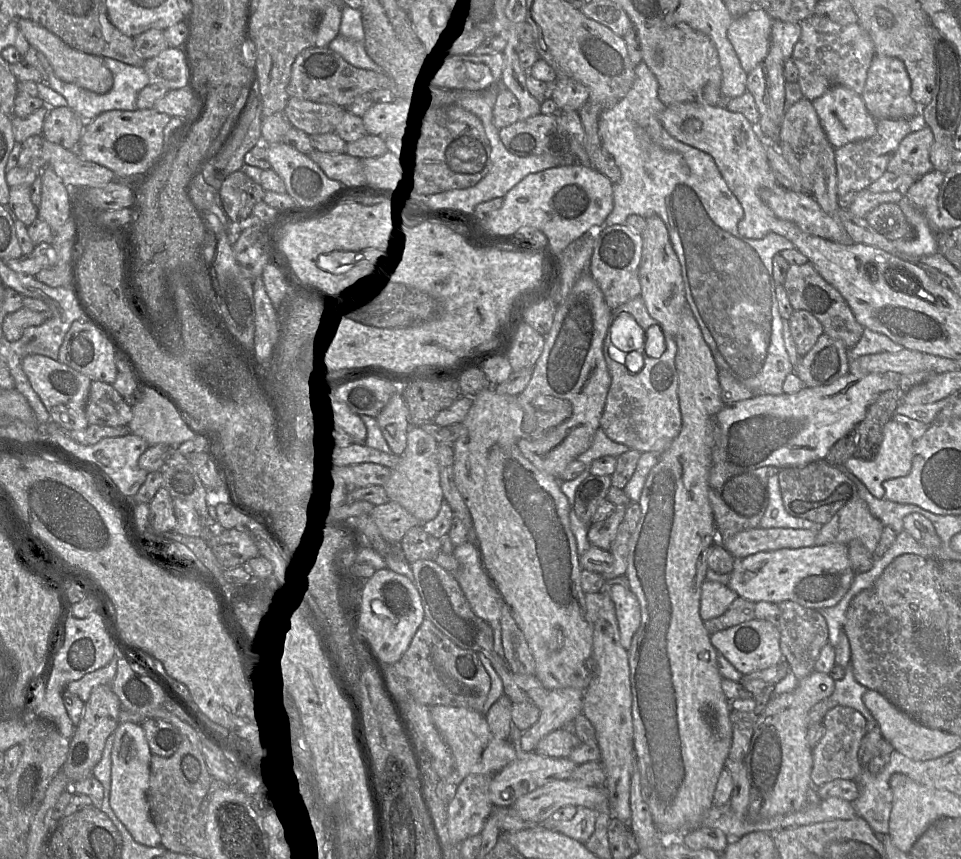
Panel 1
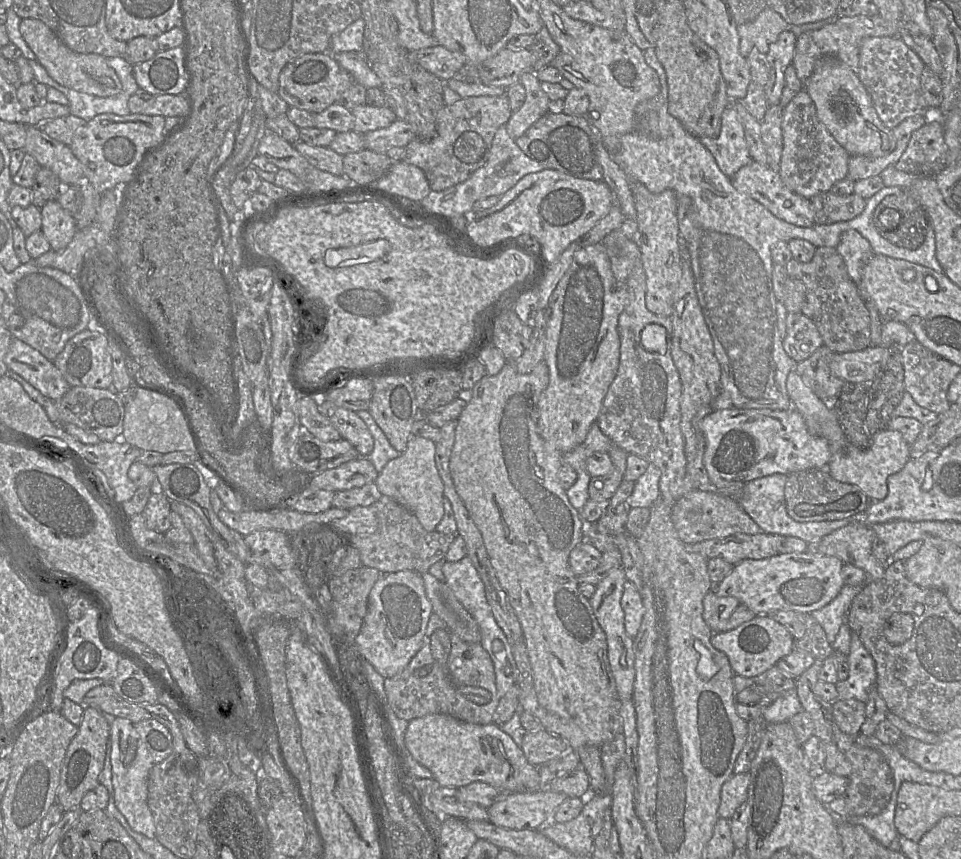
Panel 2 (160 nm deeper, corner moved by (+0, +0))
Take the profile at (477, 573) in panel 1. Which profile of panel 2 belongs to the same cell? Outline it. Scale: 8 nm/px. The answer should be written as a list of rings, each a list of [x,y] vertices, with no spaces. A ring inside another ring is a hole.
[[[468,555],[456,562],[446,561],[442,571],[446,584],[476,622],[487,619],[495,623],[484,583]]]

